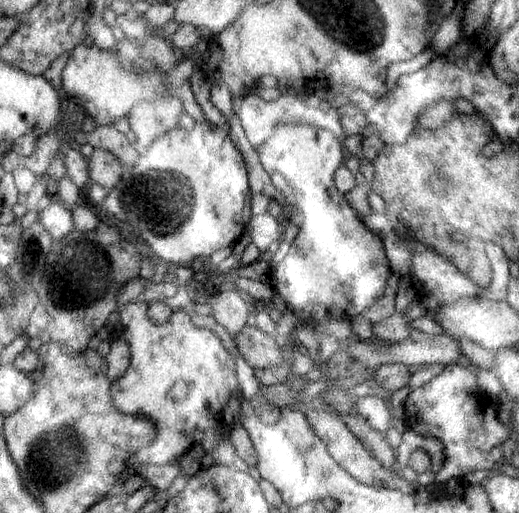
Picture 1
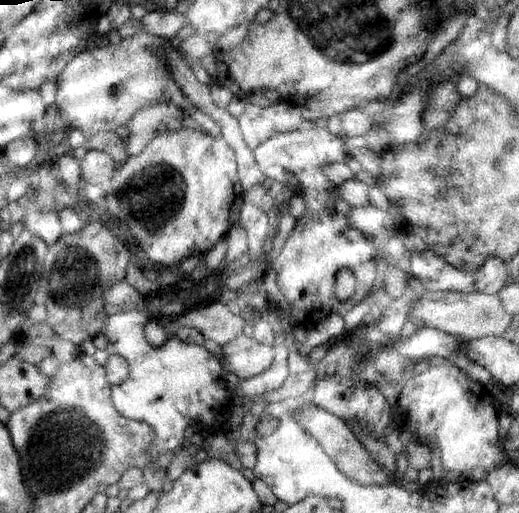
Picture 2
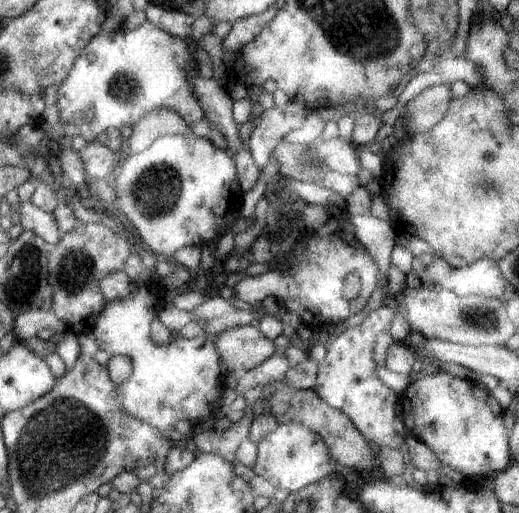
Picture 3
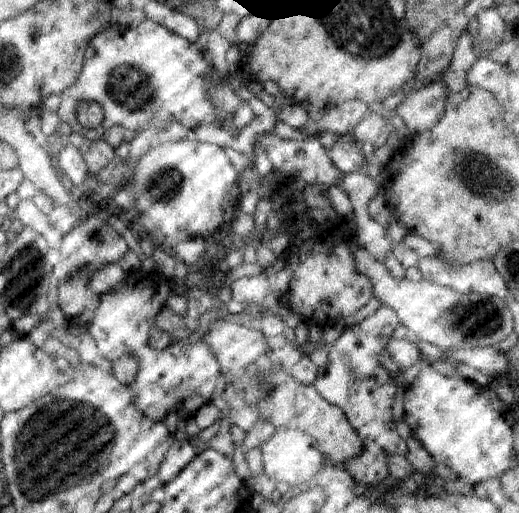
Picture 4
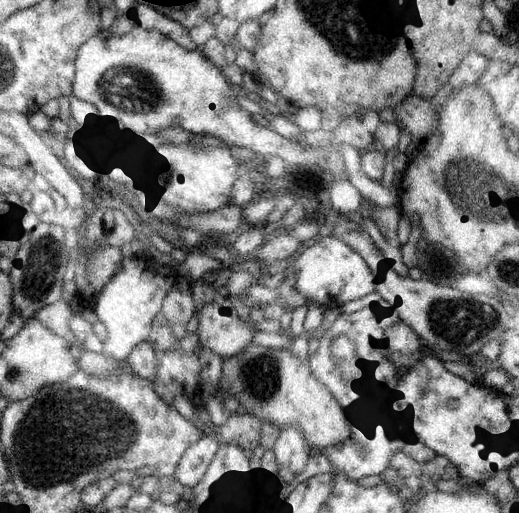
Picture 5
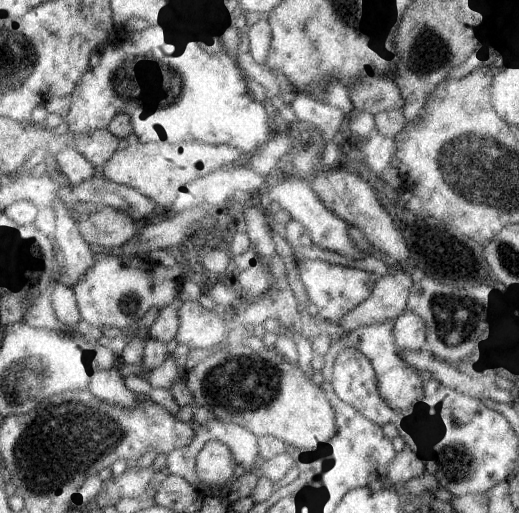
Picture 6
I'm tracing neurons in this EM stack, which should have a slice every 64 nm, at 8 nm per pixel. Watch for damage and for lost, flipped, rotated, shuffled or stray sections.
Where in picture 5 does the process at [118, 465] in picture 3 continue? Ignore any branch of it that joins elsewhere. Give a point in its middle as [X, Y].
[70, 432]

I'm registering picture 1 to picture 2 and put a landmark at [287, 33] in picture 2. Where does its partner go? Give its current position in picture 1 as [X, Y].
[291, 11]

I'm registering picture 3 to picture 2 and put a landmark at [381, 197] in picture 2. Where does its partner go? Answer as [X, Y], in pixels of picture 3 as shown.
[382, 205]

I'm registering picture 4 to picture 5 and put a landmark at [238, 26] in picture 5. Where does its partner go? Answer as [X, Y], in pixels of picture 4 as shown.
[246, 19]

